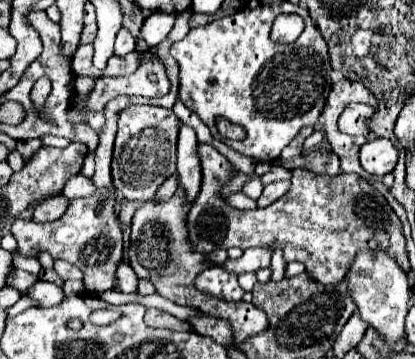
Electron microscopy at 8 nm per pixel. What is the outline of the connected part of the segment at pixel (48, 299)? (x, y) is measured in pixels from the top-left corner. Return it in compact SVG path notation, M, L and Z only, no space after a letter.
M38 281L38 283L32 287L32 291L28 293L28 297L36 299L42 307L54 307L54 305L58 305L58 303L62 301L64 291L62 291L58 285L54 285L54 283Z

